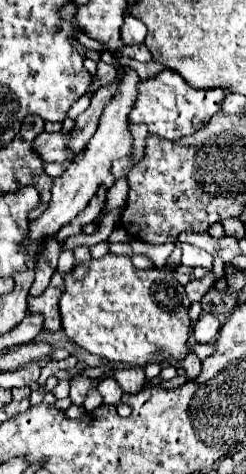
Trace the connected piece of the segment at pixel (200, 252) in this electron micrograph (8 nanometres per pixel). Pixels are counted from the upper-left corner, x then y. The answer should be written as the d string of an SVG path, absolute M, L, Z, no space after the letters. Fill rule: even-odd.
M188 243L180 245L182 247L182 265L188 265L188 267L204 267L204 269L212 269L212 255L206 253L204 249L198 249L198 247L192 247Z

